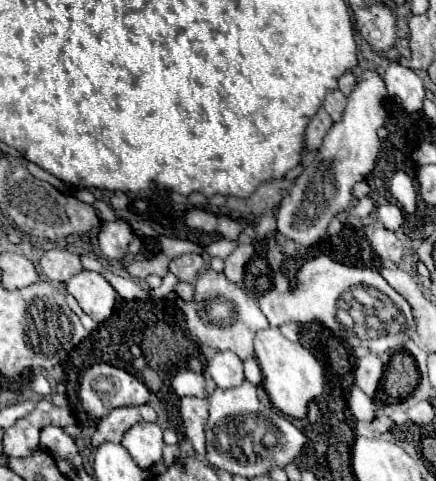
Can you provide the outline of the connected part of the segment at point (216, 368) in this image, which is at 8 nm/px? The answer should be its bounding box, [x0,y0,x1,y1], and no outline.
[206,352,244,388]

